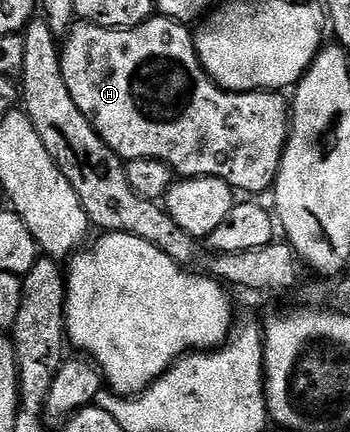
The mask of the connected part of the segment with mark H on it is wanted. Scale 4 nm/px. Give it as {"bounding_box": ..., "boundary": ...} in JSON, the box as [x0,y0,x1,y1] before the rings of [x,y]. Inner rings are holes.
{"bounding_box":[60,16,290,196],"boundary":[[[154,16],[143,24],[132,26],[126,30],[109,30],[105,26],[96,26],[90,22],[74,25],[69,33],[64,35],[60,47],[63,80],[67,80],[67,92],[71,92],[71,100],[79,106],[79,112],[89,118],[89,122],[97,130],[97,135],[105,141],[123,160],[131,158],[150,158],[160,162],[168,162],[170,170],[186,178],[218,178],[223,180],[234,191],[242,190],[251,196],[258,196],[265,191],[272,191],[284,154],[285,142],[289,136],[290,103],[285,102],[277,92],[262,92],[259,90],[225,90],[210,78],[208,72],[201,67],[197,58],[197,49],[193,46],[193,34],[188,25],[175,22],[164,16]]]}

